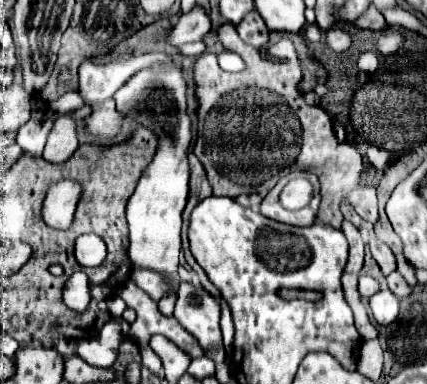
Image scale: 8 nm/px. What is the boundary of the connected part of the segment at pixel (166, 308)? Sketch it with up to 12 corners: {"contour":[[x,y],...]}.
{"contour":[[181,66],[141,70],[113,96],[159,140],[127,202],[129,258],[173,278],[189,198]]}

